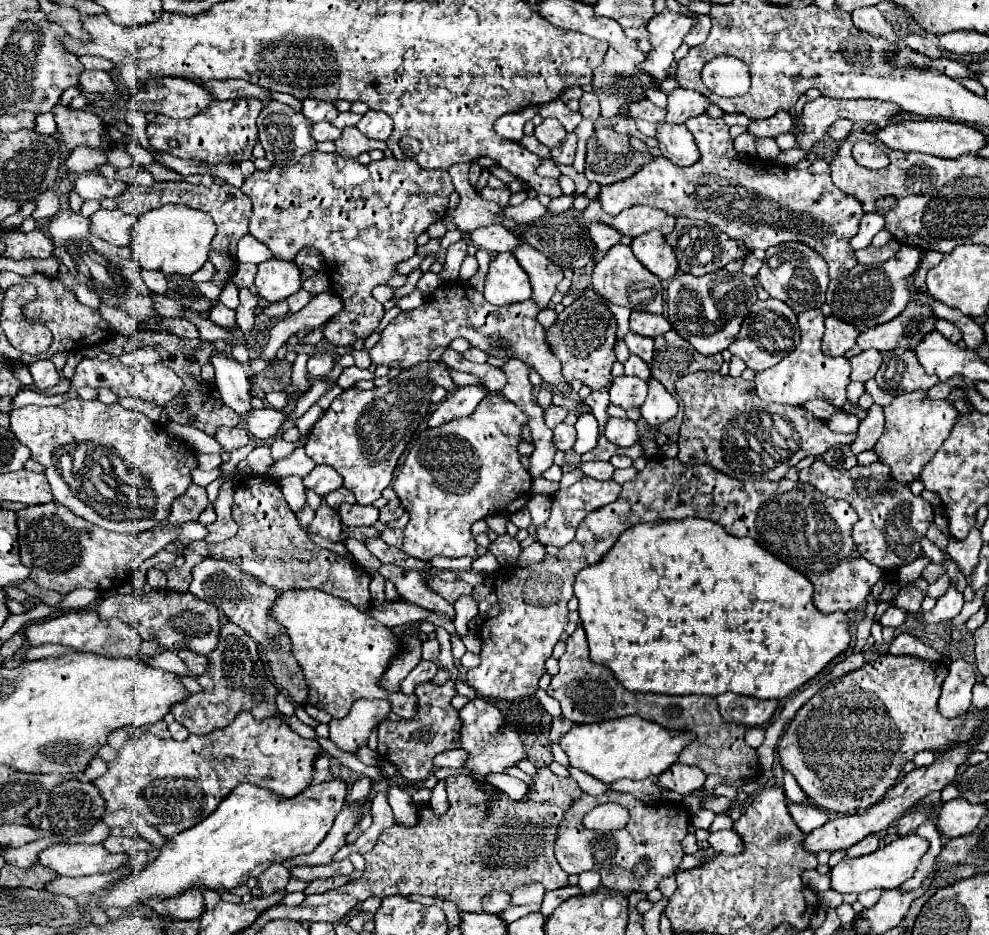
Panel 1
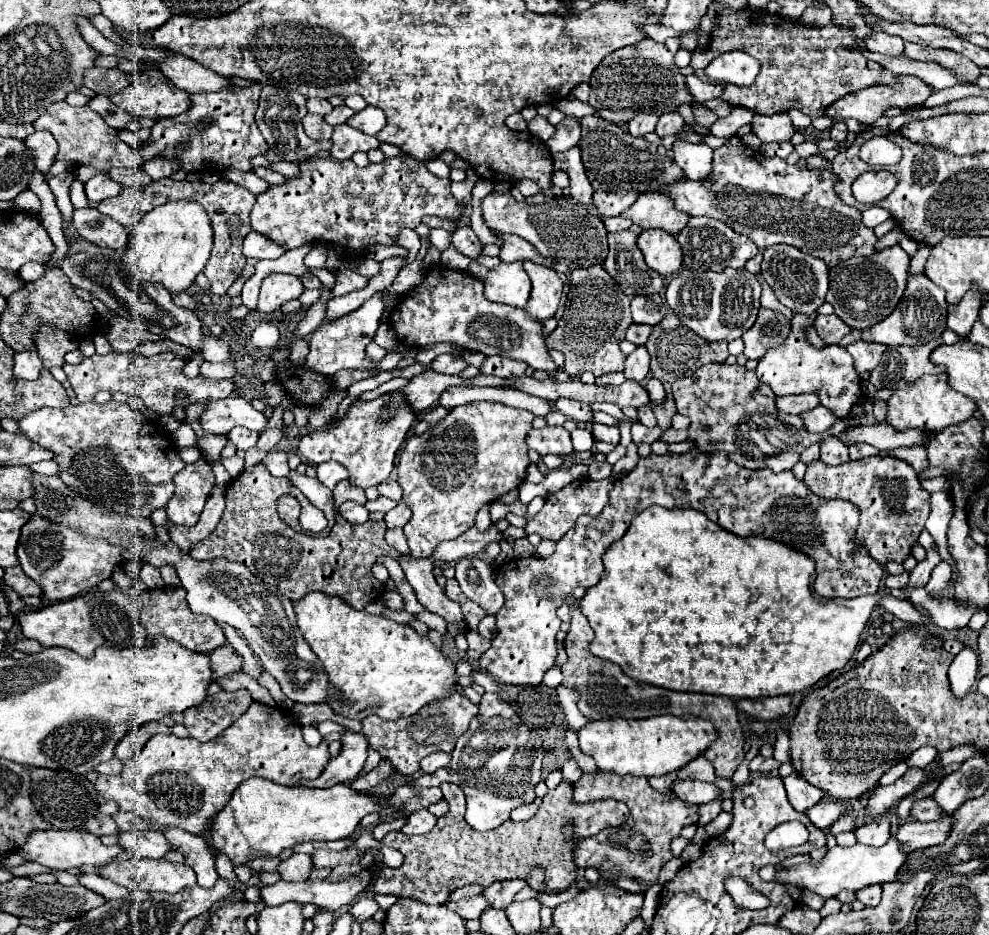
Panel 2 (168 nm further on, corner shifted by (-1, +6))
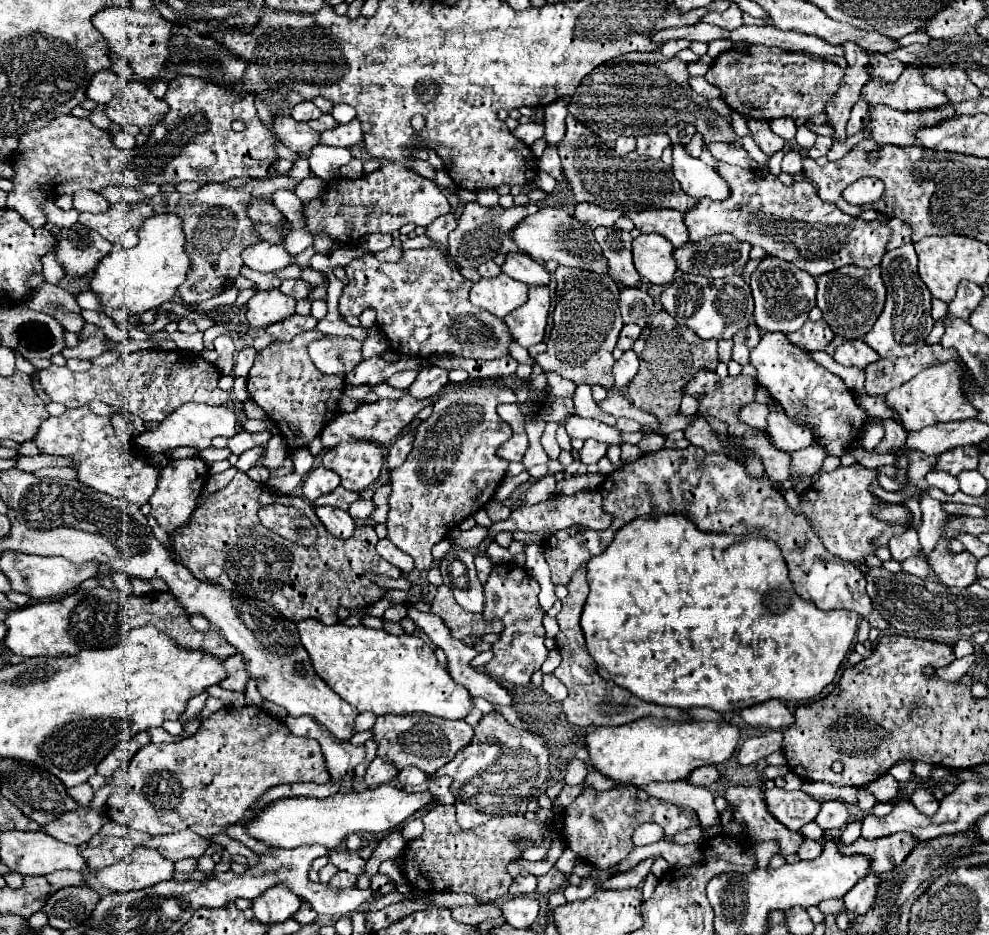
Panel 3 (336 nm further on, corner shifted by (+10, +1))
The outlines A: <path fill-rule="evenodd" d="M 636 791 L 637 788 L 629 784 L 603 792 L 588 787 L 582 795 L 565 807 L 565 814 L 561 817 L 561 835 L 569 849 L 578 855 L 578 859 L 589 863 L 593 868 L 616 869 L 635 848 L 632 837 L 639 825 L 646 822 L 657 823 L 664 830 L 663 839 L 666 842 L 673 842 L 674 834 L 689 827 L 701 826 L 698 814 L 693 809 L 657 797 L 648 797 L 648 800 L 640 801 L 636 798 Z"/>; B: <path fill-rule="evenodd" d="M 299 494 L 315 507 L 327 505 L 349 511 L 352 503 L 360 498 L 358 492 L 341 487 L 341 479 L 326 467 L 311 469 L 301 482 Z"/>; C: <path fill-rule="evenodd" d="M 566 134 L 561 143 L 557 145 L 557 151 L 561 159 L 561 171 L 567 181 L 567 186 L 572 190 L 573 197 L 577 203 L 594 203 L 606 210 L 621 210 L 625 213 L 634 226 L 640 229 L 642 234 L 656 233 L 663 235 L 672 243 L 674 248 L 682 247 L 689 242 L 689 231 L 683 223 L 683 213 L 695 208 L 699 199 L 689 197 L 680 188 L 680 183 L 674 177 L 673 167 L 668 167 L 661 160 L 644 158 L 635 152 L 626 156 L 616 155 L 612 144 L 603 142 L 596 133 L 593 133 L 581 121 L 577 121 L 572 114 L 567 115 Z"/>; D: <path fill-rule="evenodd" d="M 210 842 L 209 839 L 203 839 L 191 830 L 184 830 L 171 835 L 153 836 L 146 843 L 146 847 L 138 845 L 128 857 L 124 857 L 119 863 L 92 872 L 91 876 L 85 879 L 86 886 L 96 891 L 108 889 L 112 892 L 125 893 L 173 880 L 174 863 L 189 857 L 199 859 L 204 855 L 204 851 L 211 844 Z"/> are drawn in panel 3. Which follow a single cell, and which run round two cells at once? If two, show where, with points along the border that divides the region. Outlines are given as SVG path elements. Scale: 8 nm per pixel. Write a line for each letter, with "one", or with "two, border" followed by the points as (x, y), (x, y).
A: one
B: two, border (340, 486), (325, 494), (321, 494), (313, 503)
C: two, border (625, 213), (627, 211), (650, 208), (676, 208), (682, 214)
D: two, border (146, 847), (156, 850), (163, 857), (174, 862)

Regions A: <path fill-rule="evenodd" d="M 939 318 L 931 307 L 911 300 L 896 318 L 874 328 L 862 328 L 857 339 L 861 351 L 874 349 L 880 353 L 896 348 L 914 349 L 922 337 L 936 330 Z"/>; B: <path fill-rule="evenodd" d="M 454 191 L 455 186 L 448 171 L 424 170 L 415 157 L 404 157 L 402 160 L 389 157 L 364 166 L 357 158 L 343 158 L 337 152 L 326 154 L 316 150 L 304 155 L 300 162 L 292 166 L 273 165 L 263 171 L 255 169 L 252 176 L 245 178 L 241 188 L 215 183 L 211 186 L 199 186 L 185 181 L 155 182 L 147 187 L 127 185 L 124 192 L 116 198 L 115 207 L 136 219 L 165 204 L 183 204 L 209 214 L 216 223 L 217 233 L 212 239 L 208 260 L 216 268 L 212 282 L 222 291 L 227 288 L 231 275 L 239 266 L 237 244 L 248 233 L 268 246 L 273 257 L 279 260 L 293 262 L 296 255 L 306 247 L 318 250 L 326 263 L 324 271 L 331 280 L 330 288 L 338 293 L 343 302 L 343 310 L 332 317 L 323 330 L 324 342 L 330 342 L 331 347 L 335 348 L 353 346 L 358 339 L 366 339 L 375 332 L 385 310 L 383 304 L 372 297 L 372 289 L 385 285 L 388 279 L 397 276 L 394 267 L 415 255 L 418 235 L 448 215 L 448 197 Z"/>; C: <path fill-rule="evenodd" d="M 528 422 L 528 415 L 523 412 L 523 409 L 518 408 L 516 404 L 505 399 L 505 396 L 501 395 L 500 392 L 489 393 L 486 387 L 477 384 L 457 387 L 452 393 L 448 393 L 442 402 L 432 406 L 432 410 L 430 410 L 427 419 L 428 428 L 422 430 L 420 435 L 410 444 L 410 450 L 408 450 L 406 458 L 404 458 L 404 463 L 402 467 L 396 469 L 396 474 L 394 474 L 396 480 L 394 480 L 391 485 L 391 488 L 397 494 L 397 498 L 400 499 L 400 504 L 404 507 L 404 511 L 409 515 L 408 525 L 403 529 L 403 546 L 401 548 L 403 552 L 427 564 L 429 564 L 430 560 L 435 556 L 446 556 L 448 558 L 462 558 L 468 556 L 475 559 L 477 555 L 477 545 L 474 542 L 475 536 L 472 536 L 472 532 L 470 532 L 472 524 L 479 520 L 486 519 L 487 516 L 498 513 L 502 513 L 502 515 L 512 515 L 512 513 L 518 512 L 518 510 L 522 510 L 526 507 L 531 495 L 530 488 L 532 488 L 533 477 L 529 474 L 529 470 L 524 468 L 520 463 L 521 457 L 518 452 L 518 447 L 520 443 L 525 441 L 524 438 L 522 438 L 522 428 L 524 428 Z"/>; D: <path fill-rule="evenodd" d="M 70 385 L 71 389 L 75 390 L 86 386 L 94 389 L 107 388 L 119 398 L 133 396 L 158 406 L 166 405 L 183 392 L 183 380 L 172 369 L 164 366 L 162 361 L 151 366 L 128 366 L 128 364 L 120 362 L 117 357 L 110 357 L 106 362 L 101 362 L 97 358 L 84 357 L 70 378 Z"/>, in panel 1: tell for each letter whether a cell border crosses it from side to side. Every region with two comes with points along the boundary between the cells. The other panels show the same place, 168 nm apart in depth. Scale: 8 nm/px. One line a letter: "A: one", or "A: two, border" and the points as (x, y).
A: one
B: two, border (241, 188), (241, 191), (250, 200), (252, 205), (248, 222), (249, 232)
C: two, border (488, 392), (468, 415), (455, 417), (428, 428)
D: one

